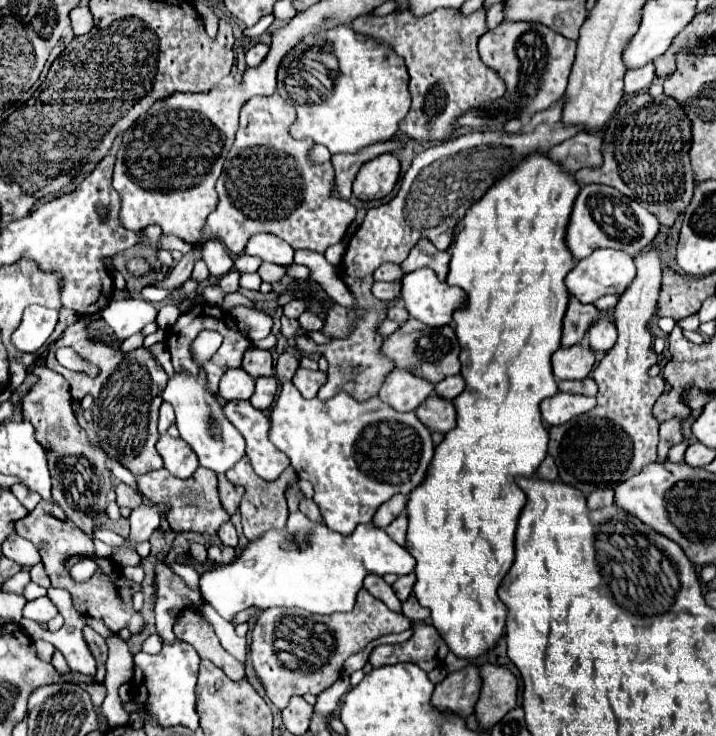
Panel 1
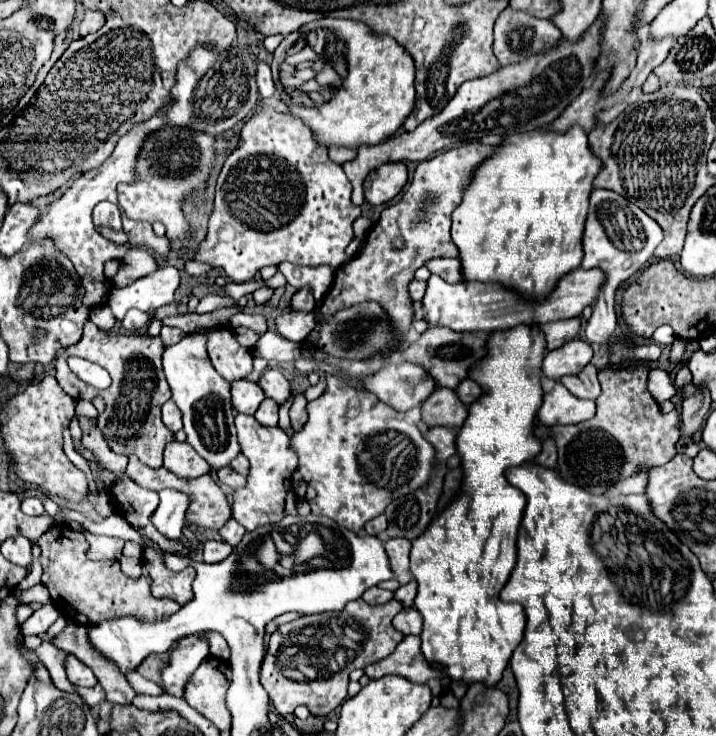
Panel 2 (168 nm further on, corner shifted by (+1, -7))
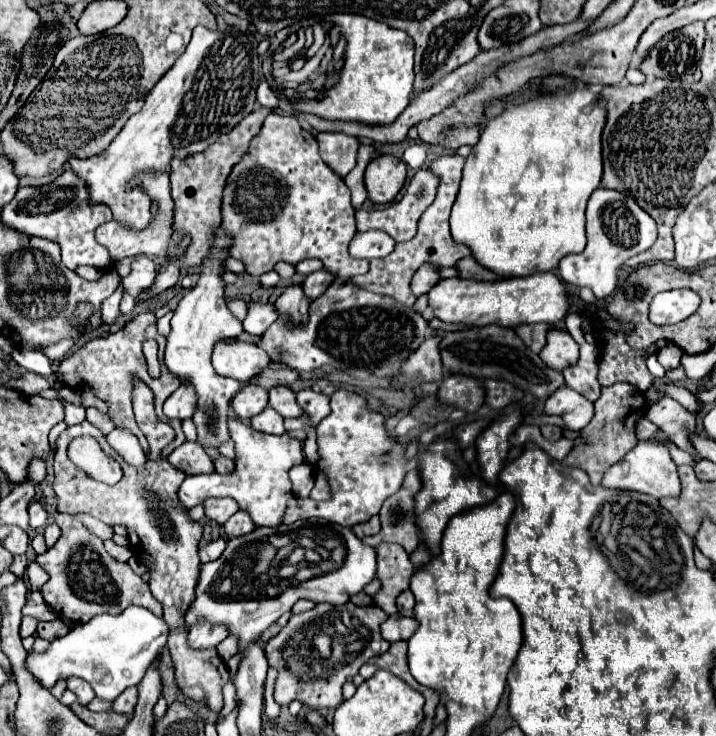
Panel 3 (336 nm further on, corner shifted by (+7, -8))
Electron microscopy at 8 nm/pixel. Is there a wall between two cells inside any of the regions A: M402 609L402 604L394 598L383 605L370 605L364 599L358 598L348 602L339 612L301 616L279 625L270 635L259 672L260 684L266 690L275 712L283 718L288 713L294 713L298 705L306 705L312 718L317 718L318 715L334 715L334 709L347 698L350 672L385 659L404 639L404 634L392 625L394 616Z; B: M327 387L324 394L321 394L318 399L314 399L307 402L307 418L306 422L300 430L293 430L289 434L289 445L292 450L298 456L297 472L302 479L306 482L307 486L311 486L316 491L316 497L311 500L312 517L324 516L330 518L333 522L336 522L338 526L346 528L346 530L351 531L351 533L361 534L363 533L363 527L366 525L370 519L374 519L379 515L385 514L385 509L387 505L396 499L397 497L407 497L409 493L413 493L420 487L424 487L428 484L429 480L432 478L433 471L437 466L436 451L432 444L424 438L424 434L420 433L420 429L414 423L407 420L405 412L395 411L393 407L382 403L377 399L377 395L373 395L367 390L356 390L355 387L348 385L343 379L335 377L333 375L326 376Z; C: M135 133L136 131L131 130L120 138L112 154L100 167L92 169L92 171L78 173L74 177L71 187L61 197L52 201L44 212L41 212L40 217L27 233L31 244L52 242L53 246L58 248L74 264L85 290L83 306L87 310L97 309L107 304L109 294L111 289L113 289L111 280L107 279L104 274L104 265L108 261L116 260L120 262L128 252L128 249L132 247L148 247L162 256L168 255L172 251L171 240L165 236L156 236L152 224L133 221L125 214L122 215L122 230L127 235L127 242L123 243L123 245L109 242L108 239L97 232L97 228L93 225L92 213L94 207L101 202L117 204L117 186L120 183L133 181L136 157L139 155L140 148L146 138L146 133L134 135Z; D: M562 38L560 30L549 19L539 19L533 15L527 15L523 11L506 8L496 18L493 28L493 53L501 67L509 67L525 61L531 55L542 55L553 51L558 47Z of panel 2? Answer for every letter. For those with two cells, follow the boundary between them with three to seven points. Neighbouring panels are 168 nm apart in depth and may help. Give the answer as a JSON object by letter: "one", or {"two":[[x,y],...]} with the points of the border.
{"A":"one","B":"one","C":"one","D":"one"}

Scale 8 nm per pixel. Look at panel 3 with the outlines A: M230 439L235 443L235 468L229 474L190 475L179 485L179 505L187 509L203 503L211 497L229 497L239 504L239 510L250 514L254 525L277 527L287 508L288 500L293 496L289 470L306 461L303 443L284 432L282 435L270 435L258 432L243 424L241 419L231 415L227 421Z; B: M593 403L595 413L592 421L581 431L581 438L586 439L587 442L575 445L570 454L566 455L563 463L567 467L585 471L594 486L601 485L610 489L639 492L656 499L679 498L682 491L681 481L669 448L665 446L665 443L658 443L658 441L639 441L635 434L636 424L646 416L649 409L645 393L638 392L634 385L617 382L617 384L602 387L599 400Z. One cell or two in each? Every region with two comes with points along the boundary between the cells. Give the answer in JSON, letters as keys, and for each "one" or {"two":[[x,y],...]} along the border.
{"A":"one","B":{"two":[[638,440],[618,461],[603,473],[600,480],[601,484]]}}

